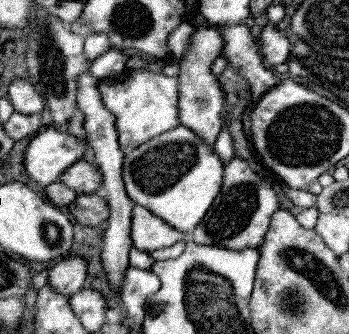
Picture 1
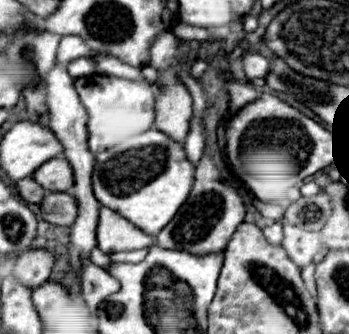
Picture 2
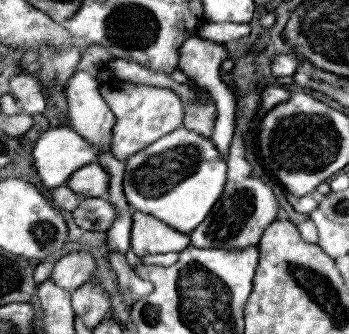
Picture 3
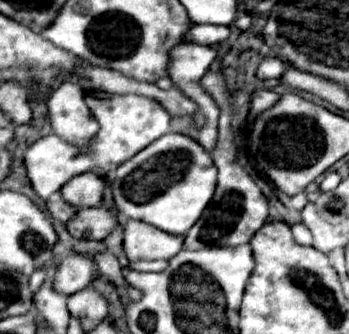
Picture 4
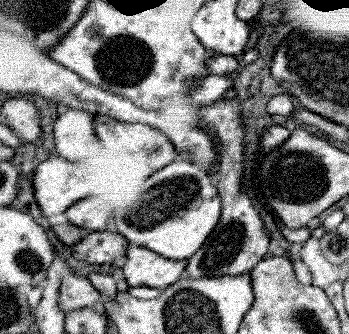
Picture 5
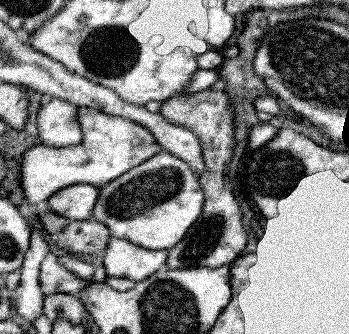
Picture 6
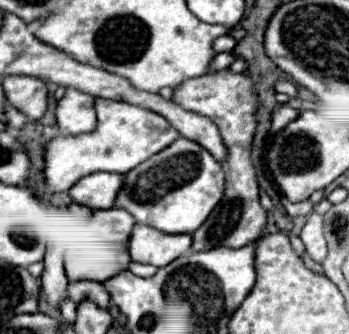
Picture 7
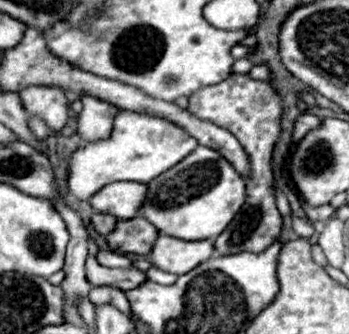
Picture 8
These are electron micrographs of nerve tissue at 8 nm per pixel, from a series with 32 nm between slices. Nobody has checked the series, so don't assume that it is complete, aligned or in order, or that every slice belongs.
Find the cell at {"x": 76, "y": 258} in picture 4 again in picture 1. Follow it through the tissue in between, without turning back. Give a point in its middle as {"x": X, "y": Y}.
{"x": 68, "y": 276}

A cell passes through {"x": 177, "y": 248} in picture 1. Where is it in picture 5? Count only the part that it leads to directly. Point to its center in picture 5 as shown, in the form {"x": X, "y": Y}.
{"x": 142, "y": 293}

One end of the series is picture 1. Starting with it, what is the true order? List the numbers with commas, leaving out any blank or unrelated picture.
1, 2, 3, 4, 5, 6, 7, 8

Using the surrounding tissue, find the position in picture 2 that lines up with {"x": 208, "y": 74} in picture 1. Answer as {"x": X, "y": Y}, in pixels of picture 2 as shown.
{"x": 183, "y": 81}

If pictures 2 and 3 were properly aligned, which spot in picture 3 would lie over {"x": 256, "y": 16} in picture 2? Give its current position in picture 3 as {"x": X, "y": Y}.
{"x": 279, "y": 13}

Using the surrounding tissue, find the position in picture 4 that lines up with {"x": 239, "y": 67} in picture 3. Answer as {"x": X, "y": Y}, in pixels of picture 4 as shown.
{"x": 223, "y": 70}

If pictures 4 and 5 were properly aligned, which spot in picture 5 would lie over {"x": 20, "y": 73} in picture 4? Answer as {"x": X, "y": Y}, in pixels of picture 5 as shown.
{"x": 30, "y": 93}

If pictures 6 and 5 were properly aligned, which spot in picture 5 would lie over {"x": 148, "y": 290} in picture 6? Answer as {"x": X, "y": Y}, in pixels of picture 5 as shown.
{"x": 171, "y": 298}

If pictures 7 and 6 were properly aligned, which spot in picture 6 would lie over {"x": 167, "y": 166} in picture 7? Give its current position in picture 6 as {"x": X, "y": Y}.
{"x": 148, "y": 180}

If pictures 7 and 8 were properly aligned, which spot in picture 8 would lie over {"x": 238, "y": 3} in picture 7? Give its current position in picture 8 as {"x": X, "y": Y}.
{"x": 254, "y": 11}

